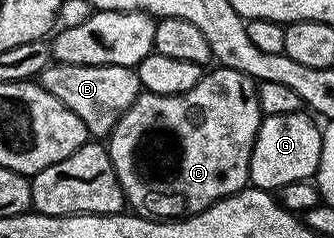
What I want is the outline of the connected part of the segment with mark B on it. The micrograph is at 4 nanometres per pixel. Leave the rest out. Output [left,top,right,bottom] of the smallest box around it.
[37,61,141,137]

